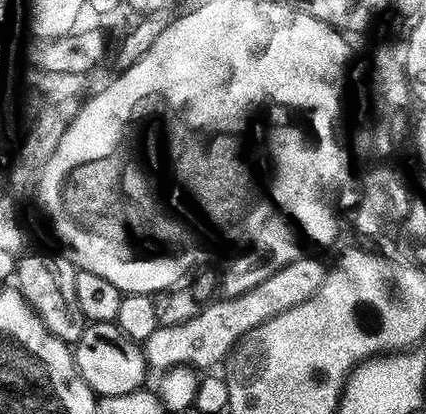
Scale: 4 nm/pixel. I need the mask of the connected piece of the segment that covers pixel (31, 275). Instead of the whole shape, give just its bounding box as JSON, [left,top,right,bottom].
[16,251,84,345]

